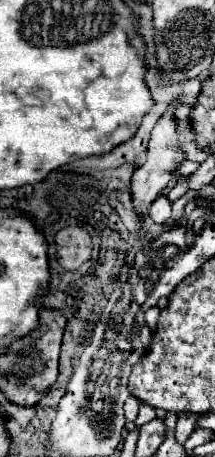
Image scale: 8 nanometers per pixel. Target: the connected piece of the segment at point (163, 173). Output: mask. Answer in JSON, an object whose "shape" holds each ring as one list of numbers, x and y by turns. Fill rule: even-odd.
{"shape":[[178,100,174,104,170,104,166,114,154,126,152,138,150,138,150,144,148,144,148,158,146,158,146,162,142,166,138,166,138,170,132,176,132,200,134,200,134,206,136,206,140,216,148,214,150,204,168,188,168,184,174,180,174,172,178,170,178,166,184,160,184,152,180,150,178,136,176,136,178,134,178,130,176,130,178,122,176,122,174,112,176,112,178,106,180,106]]}

